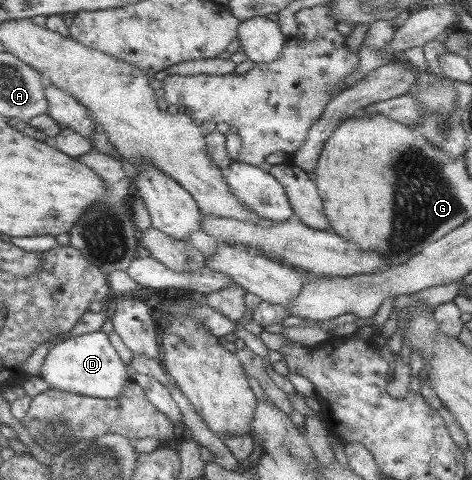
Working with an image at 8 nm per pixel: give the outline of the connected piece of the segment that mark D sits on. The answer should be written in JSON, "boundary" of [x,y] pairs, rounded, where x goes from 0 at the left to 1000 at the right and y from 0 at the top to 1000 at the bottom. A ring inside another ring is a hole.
{"boundary":[[[201,690],[117,717],[91,754],[83,785],[91,788],[108,810],[201,829],[252,829],[267,796],[280,785],[265,760],[235,719],[229,696]]]}

